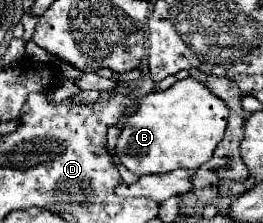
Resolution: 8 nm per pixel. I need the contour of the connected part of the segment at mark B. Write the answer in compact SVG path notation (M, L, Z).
M194 78L178 80L168 90L144 96L138 110L120 128L114 156L136 176L166 174L176 168L196 170L212 158L214 148L224 138L226 122L226 104L206 90L202 82Z

